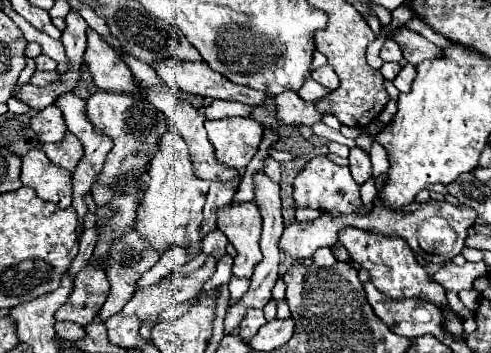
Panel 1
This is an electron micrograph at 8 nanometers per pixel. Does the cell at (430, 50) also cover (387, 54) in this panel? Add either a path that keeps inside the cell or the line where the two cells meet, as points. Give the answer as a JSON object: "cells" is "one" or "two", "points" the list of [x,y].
{"cells":"two","points":[[391,38],[395,40],[397,44],[399,44],[400,49],[403,53],[403,58]]}

